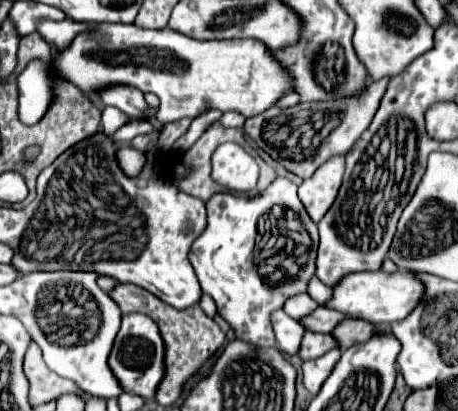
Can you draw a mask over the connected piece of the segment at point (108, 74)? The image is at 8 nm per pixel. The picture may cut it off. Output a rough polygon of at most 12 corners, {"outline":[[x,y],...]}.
{"outline":[[98,24],[18,74],[32,126],[56,78],[160,98],[162,124],[250,118],[292,84],[258,40]]}

